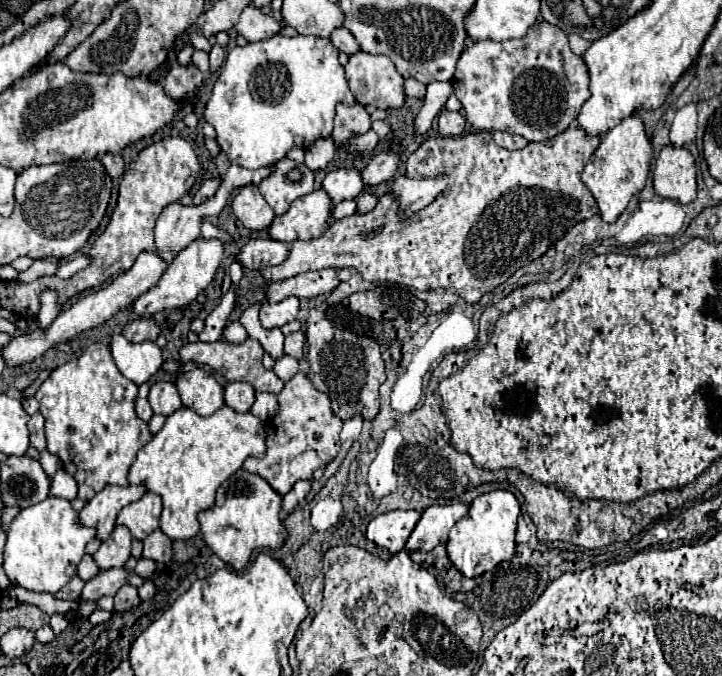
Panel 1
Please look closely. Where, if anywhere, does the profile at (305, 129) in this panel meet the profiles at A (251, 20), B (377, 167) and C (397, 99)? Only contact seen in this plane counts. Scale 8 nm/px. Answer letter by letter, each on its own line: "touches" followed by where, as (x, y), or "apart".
A: touches (263, 39)
B: apart
C: touches (348, 84)

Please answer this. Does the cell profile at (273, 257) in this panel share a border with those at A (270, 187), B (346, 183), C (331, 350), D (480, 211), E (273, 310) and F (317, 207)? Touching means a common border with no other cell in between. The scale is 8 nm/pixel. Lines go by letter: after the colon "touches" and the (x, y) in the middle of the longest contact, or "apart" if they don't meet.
A: apart
B: apart
C: apart
D: touches (280, 262)
E: apart
F: touches (280, 240)

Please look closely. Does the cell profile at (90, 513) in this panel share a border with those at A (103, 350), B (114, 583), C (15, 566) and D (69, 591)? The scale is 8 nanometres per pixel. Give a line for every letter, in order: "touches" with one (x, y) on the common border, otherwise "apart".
A: touches (106, 486)
B: apart
C: touches (87, 526)
D: apart

